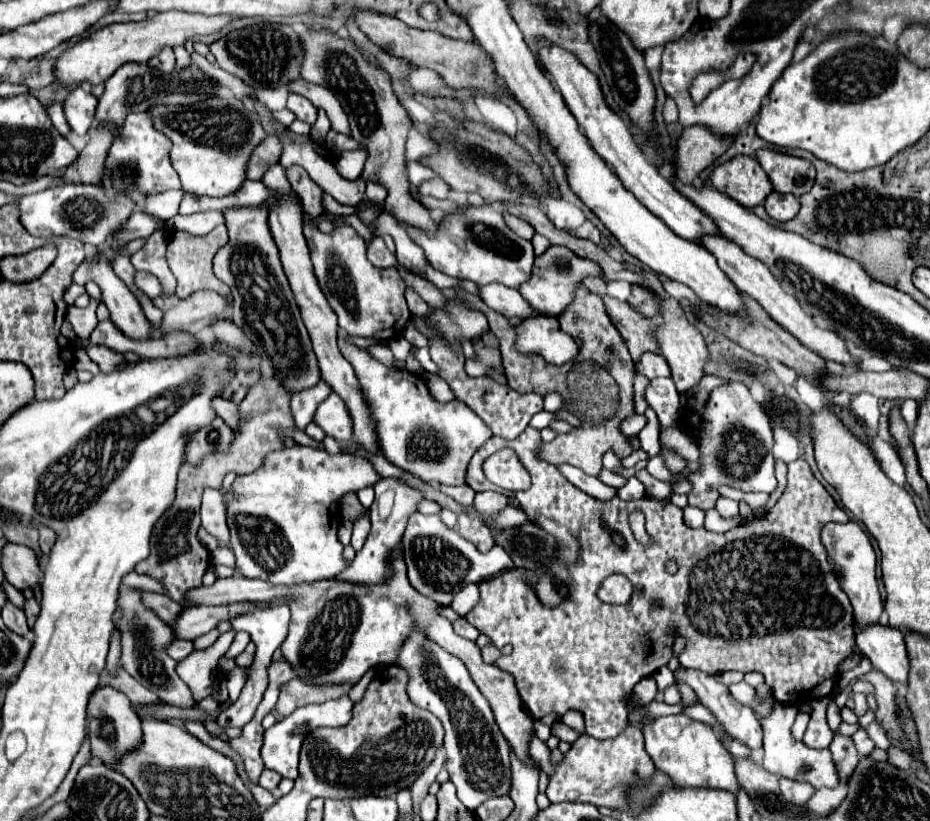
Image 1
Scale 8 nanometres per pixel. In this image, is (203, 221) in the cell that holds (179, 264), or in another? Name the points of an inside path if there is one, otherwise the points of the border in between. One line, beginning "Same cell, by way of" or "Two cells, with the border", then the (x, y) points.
Two cells, with the border (170, 230), (183, 230), (193, 235), (203, 236), (209, 234), (214, 228), (216, 228), (216, 226), (225, 223)

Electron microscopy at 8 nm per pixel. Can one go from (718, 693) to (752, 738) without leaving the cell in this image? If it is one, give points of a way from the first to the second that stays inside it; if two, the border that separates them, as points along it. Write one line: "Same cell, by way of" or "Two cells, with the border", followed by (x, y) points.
Same cell, by way of (715, 700), (726, 719), (752, 733)

